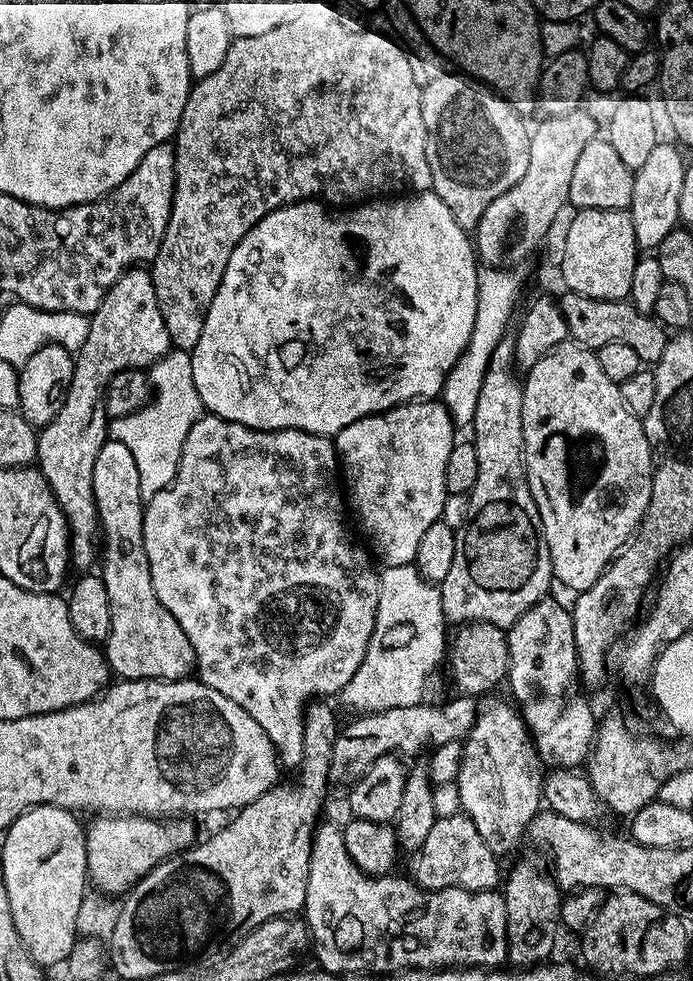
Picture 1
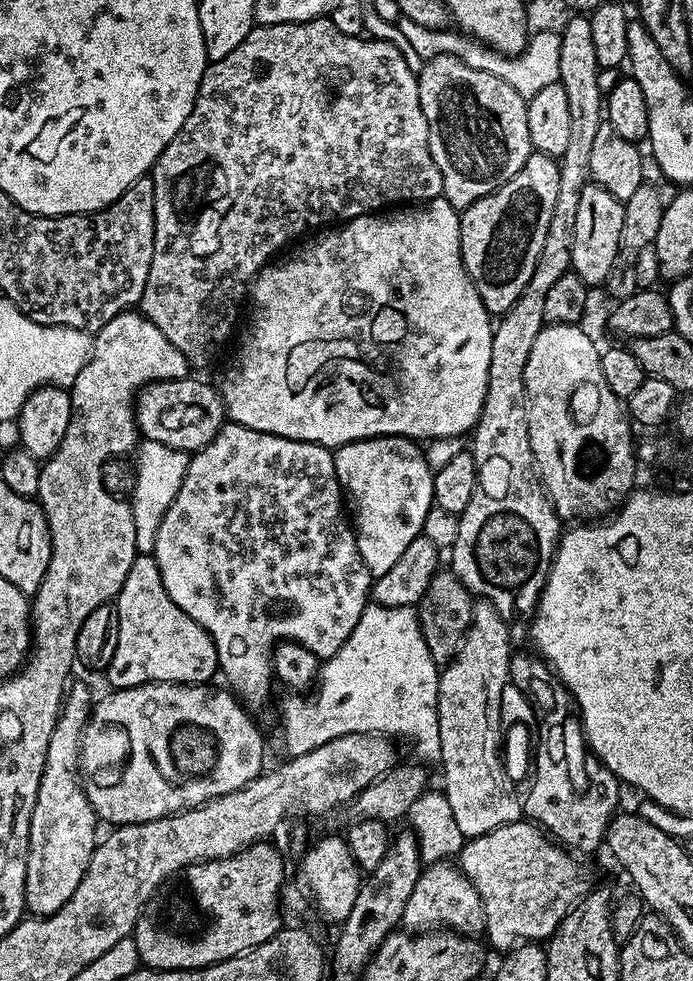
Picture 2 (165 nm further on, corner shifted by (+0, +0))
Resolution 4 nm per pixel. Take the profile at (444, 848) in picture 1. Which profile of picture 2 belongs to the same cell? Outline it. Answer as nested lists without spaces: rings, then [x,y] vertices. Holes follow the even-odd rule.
[[[452,862],[429,863],[421,871],[414,894],[402,910],[401,925],[415,934],[433,930],[451,930],[462,936],[479,937],[484,930],[484,911],[478,890],[466,879],[464,873]]]

